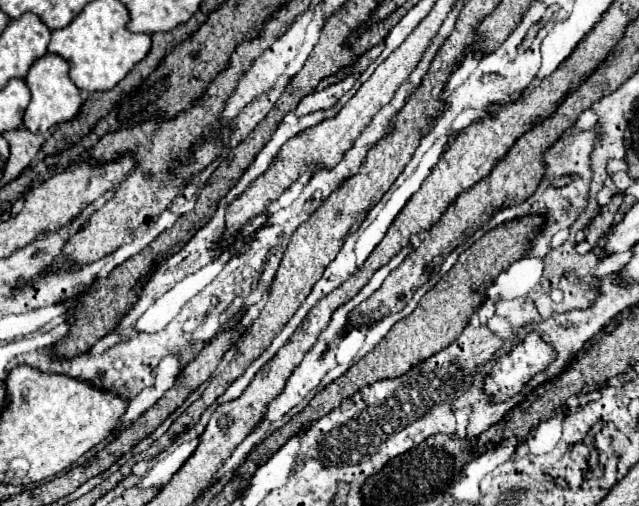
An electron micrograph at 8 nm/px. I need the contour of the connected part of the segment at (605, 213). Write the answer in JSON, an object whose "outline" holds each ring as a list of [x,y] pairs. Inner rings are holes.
{"outline":[[[602,206],[600,212],[588,222],[588,226],[584,228],[584,234],[586,234],[586,242],[590,246],[598,246],[600,244],[600,238],[604,236],[604,232],[610,228],[610,224],[614,222],[614,210],[618,210],[616,206]]]}

